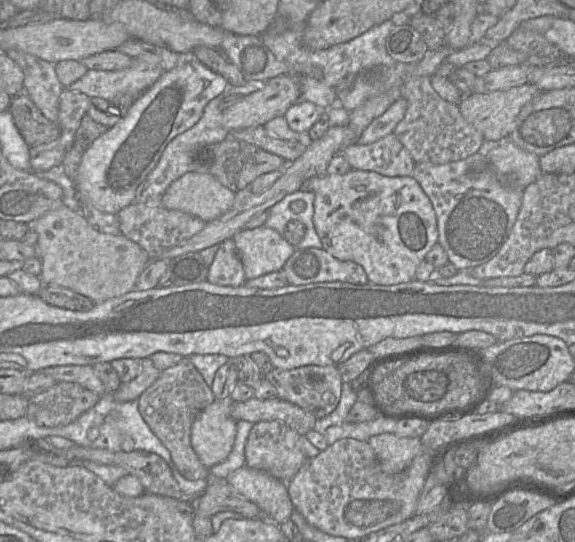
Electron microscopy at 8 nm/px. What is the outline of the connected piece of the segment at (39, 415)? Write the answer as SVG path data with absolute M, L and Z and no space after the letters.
M58 382L52 388L29 398L25 417L40 427L65 426L91 409L99 395L71 382Z

